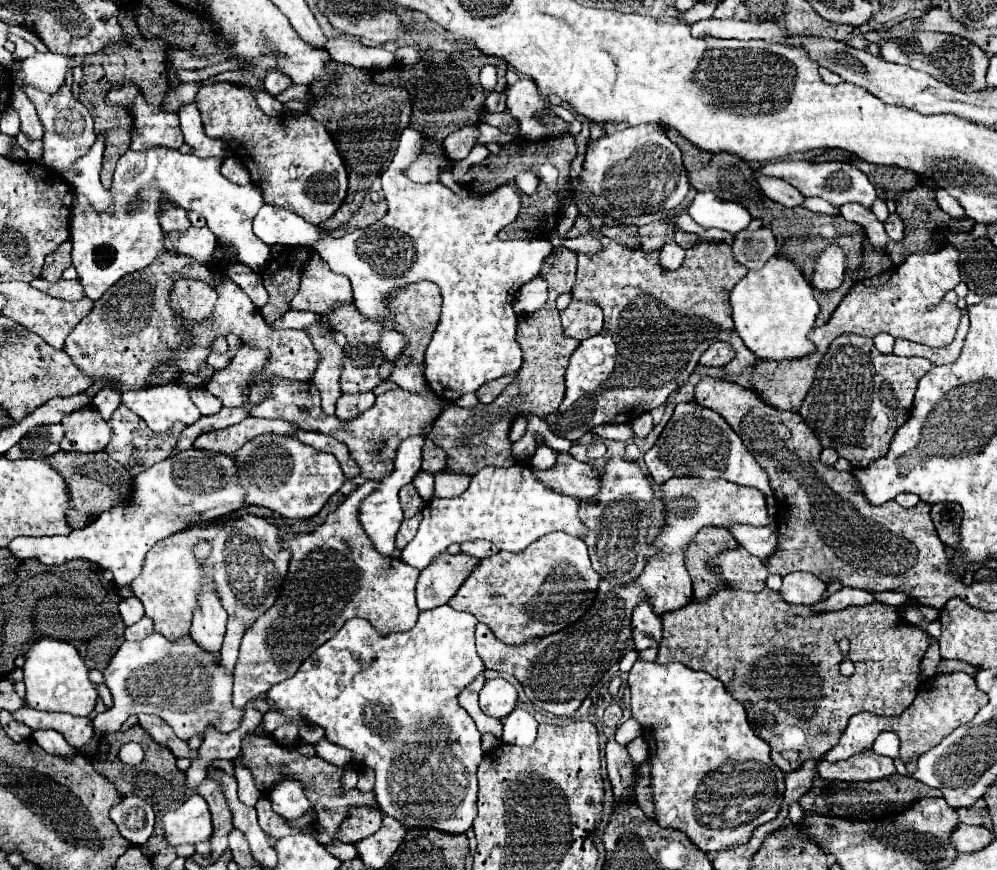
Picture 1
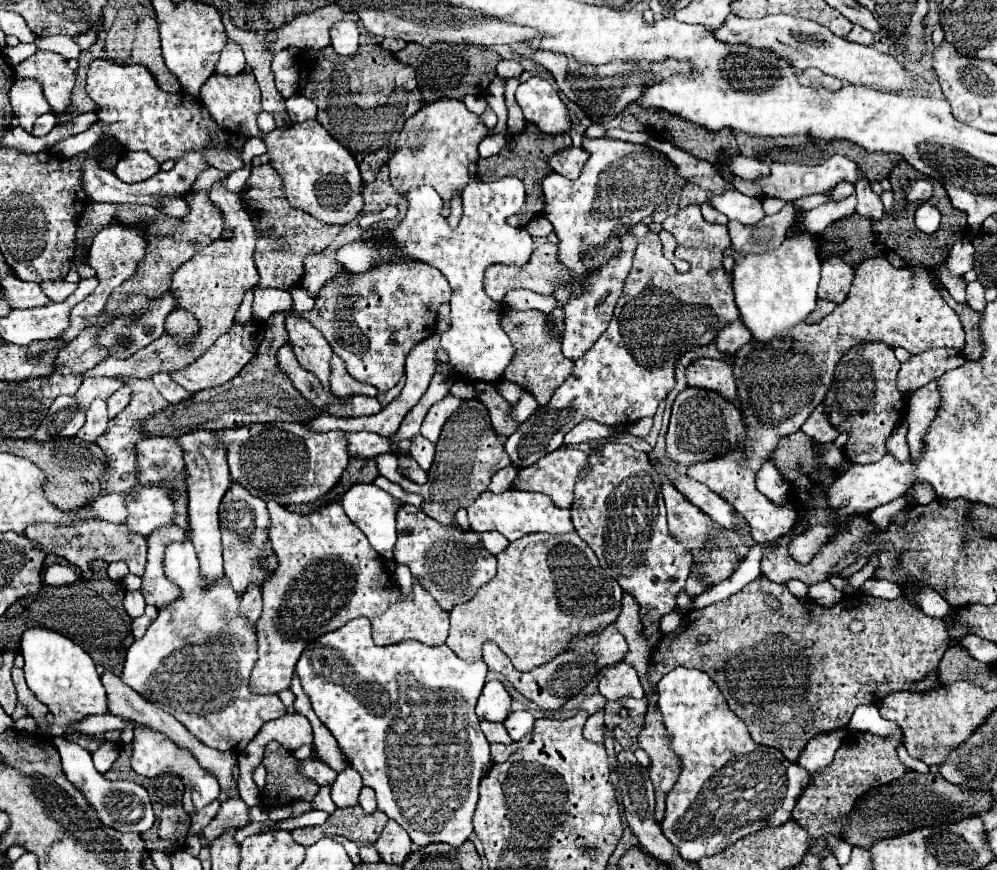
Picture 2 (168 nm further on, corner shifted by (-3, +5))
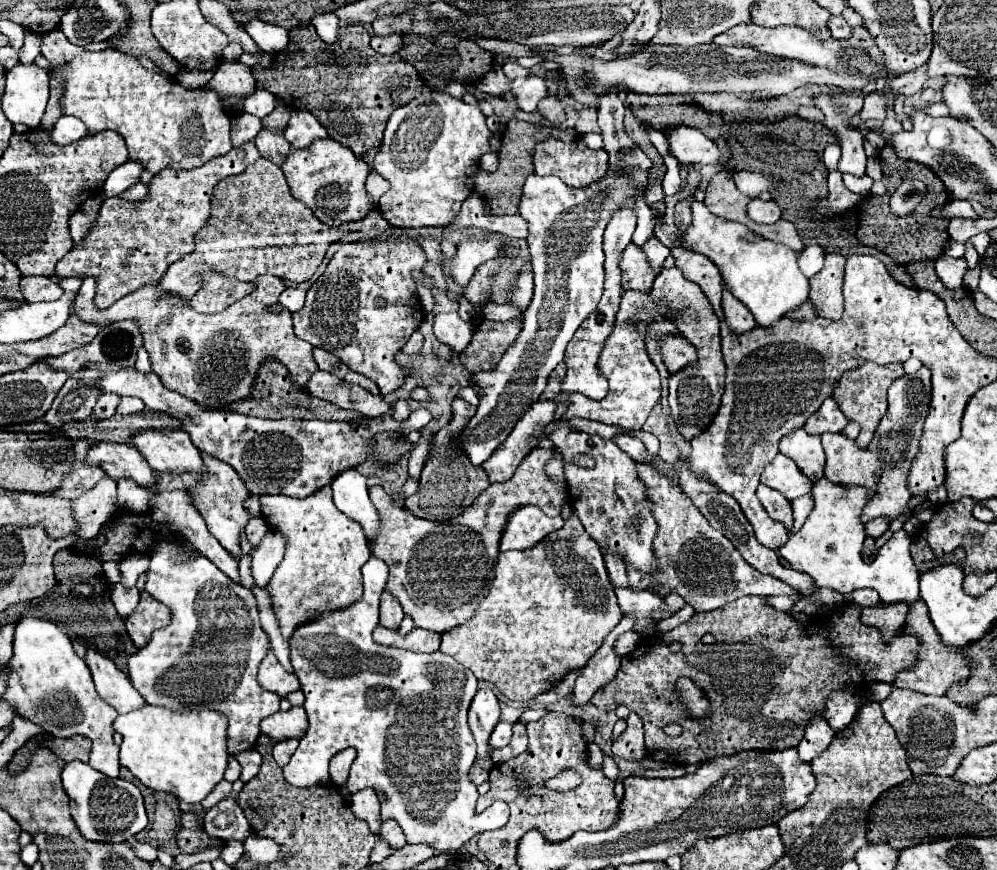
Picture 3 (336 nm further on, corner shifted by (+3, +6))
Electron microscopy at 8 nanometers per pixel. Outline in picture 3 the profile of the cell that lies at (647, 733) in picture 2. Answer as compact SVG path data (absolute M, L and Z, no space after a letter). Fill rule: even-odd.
M740 597L712 613L694 613L688 623L678 625L674 631L658 633L650 643L646 643L644 649L636 647L634 653L622 657L620 671L610 683L596 691L592 705L602 711L612 711L626 705L644 721L646 751L650 757L654 757L654 761L664 761L666 765L688 765L750 749L780 751L796 747L804 737L808 721L814 715L824 715L826 699L834 689L854 681L862 693L876 681L892 683L898 671L910 669L912 663L916 663L916 637L898 631L896 637L886 645L878 629L860 623L862 607L858 605L838 605L832 609L832 613L828 613L828 617L812 617L808 627L800 627L790 615L768 607L764 601L766 599L762 597ZM704 633L712 633L716 641L712 645L702 643ZM672 643L680 643L682 649L670 651ZM682 677L694 681L694 685L698 685L708 697L712 711L706 719L688 715L686 709L682 709L676 701L676 681ZM670 723L678 723L682 727L682 735L668 737L664 727Z

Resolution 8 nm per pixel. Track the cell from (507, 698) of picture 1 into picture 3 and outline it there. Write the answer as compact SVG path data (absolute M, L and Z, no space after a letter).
M480 689L474 695L472 705L468 709L468 727L478 745L478 763L484 769L490 767L490 759L486 759L488 739L498 721L500 721L500 705L496 695L492 693L492 689Z

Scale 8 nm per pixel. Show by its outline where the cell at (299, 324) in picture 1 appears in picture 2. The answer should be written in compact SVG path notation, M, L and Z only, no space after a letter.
M294 288L292 290L292 298L294 298L292 310L296 314L304 314L304 312L308 312L314 306L314 298L310 298L310 294L306 294L302 288Z

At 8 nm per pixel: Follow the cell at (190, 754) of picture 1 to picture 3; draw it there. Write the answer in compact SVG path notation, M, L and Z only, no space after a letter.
M88 649L84 657L92 677L98 695L112 707L118 709L118 713L128 713L132 709L138 709L144 703L140 693L132 687L130 679L114 665L112 659L102 655L96 649Z

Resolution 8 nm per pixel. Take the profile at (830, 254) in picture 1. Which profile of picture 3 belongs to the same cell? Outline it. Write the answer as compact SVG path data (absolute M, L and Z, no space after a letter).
M826 253L820 273L810 277L808 299L820 317L838 321L842 317L842 277L846 259L838 253Z

